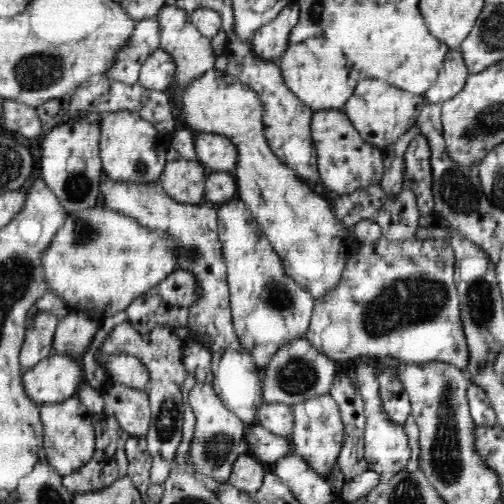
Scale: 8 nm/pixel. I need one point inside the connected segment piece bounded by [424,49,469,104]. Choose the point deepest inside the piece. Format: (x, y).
(452, 75)

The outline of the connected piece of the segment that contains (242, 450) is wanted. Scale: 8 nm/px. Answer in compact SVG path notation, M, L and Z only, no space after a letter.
M195 383L186 400L196 418L194 438L189 448L187 464L193 473L210 477L218 482L227 482L235 460L249 452L245 441L247 426L224 406L213 386L209 384Z

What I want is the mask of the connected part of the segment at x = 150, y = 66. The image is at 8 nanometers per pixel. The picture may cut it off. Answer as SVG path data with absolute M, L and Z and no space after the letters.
M158 47L151 52L140 68L139 85L147 90L167 91L177 74L177 61L169 52Z

